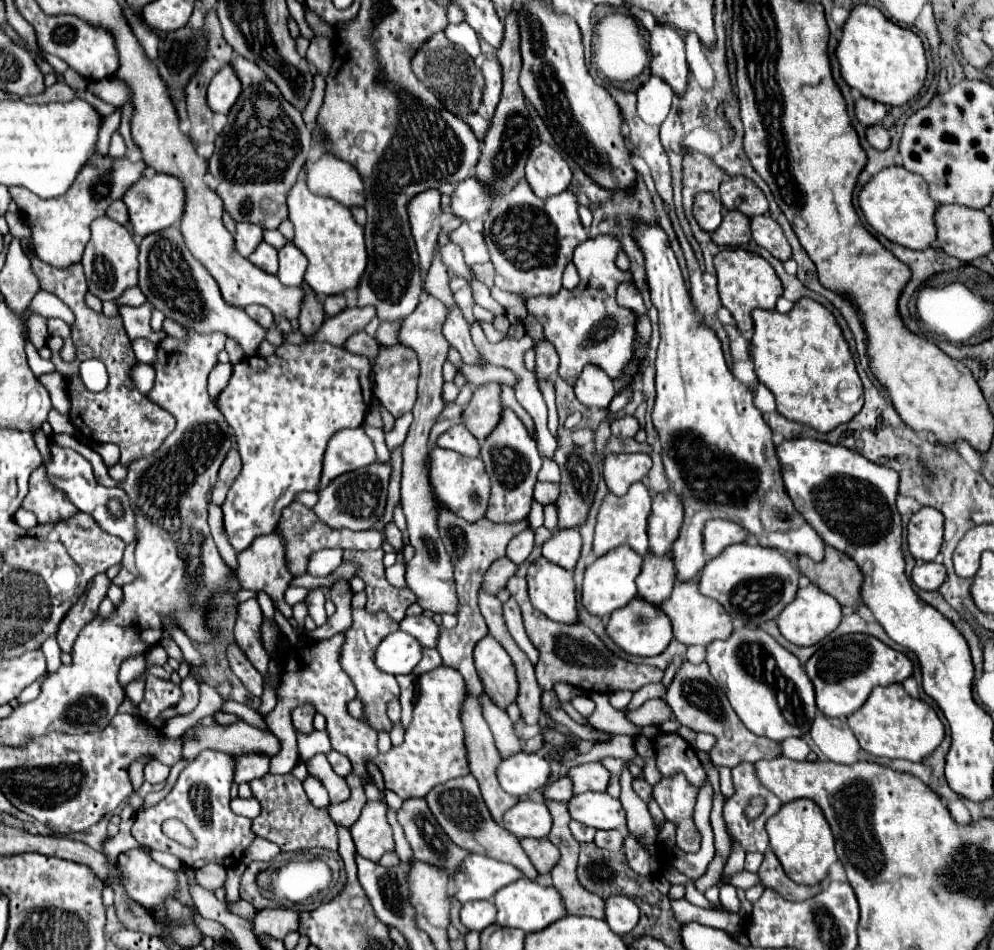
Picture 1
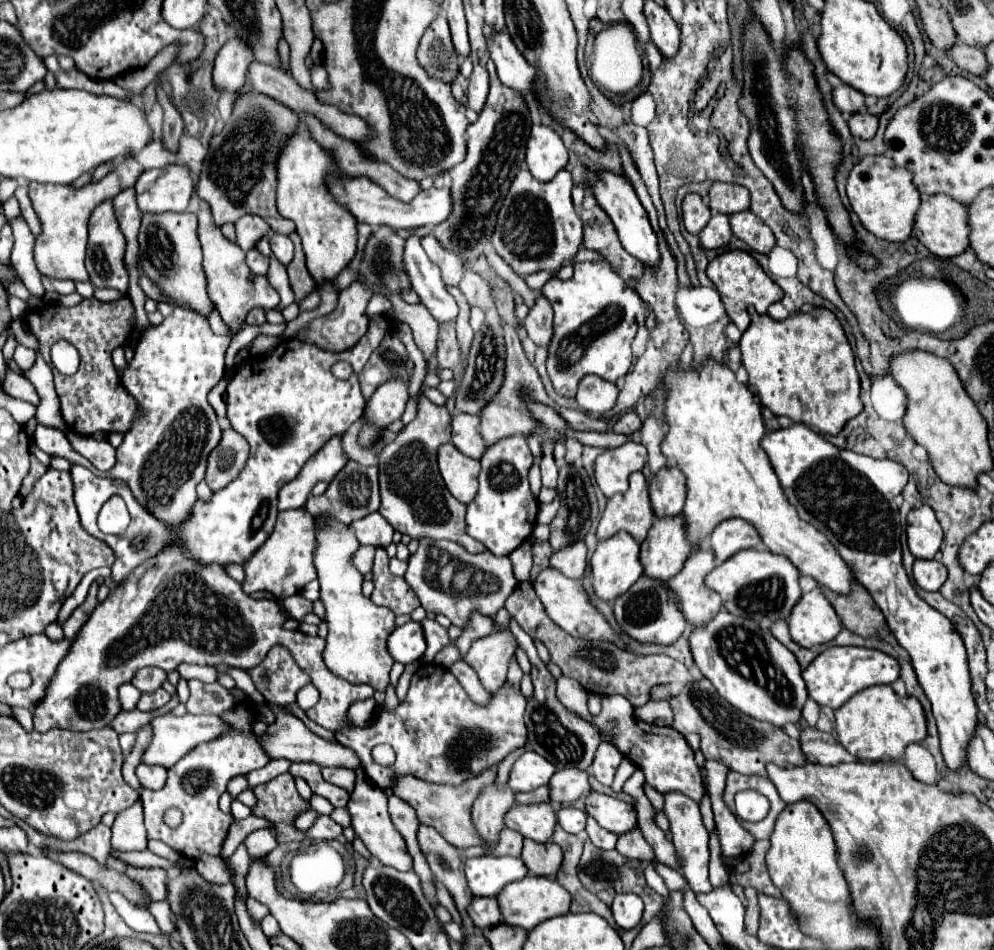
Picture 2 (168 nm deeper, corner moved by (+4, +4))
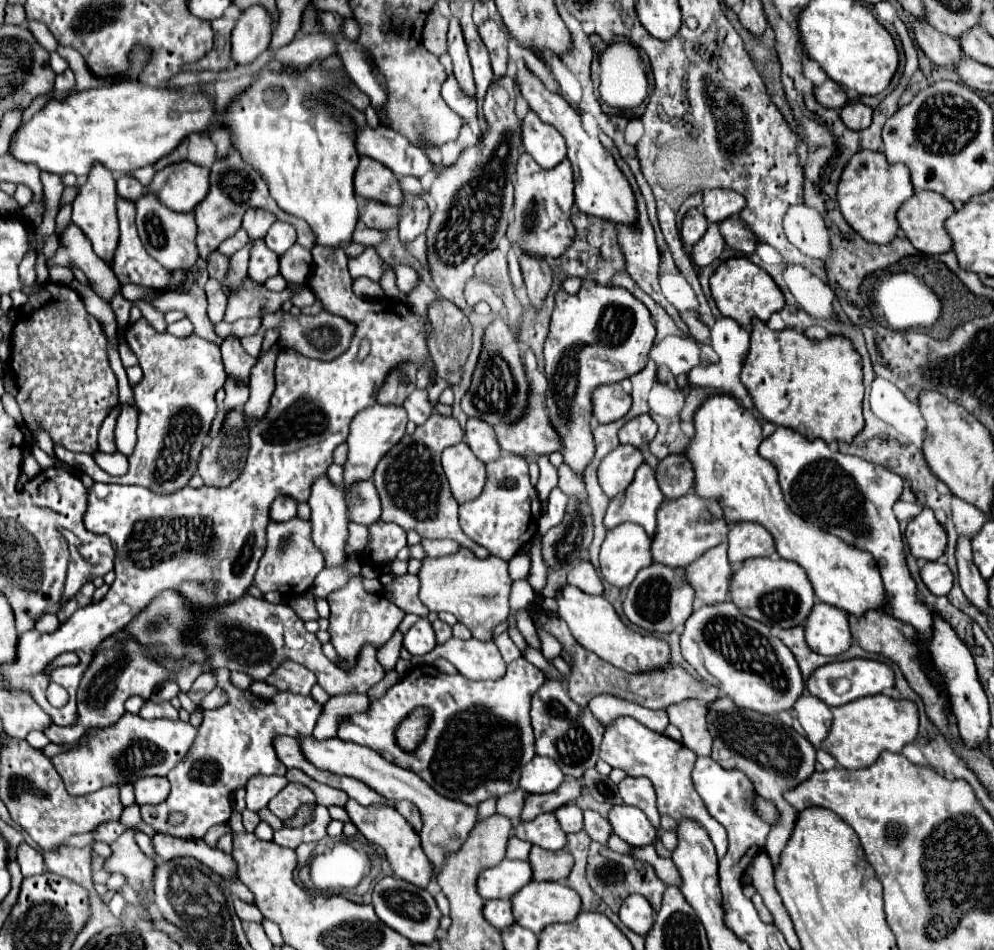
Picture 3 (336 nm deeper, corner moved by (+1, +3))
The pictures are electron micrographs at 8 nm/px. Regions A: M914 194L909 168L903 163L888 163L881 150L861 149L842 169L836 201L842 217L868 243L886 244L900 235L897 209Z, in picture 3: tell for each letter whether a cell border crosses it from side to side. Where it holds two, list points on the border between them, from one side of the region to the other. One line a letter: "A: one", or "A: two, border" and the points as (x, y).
A: one

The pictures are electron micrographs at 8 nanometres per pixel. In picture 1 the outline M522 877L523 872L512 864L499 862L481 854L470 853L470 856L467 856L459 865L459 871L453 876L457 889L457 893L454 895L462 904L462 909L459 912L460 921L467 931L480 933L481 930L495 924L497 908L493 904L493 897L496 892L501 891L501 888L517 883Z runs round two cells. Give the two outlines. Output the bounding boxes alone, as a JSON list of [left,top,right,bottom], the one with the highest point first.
[[453,853,523,905],[459,900,497,933]]

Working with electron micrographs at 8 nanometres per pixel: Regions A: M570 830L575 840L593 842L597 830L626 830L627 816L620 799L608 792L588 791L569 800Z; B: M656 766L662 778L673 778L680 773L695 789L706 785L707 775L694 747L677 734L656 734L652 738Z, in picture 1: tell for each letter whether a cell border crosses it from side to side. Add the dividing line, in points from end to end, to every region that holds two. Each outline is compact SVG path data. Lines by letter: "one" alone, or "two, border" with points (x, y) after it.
A: two, border (571, 819), (576, 819), (585, 825), (590, 825), (597, 829)
B: one

